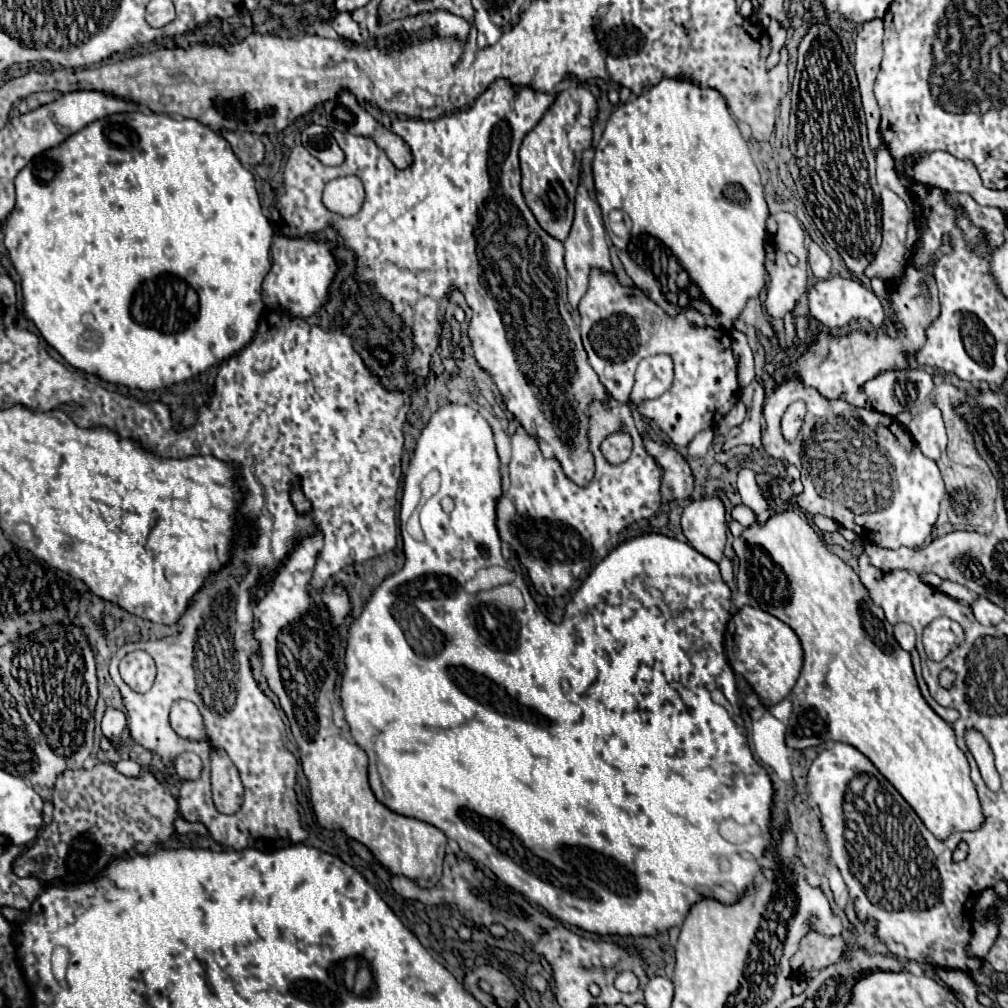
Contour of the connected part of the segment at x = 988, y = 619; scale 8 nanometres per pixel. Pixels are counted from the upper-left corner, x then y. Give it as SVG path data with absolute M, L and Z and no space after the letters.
M982 595L982 597L976 597L970 607L972 607L976 619L978 619L982 625L996 625L996 623L1000 623L1000 621L1006 617L1004 609L1000 609L998 605L994 605L994 603L992 603L988 597L984 597L984 595Z

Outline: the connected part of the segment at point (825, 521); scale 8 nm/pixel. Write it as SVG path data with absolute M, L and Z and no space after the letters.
M808 515L808 521L814 523L814 525L816 525L820 531L824 531L824 533L838 531L838 523L832 521L832 519L828 519L828 517L824 517L824 515Z

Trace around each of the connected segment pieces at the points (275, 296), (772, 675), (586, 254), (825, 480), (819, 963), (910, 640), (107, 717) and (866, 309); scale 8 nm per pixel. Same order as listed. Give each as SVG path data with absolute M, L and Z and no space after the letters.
M276 235L270 251L272 251L272 269L262 285L266 305L270 307L280 305L292 317L304 319L314 315L318 307L324 305L330 281L338 269L332 255L332 243L310 239L286 239Z
M742 607L724 633L724 651L730 667L742 675L766 707L786 699L802 669L802 647L798 635L780 619L754 607Z
M580 181L578 187L578 195L576 195L576 217L574 217L574 225L572 231L568 235L568 239L564 241L564 263L566 263L566 271L568 271L568 301L572 305L572 309L578 309L580 299L584 297L586 289L588 289L588 275L592 269L600 269L604 273L612 271L612 263L610 263L610 253L608 253L608 243L606 243L606 229L602 223L602 213L600 207L594 199L590 199L586 187Z
M800 381L784 383L766 397L762 447L768 453L776 453L776 449L784 453L788 449L780 421L786 405L798 399L808 405L804 417L804 453L800 453L802 483L820 497L820 513L824 513L824 501L828 501L836 509L840 525L856 531L864 541L886 549L923 546L938 519L940 501L946 495L938 465L924 457L910 433L894 417L876 409L854 407L844 399L826 399L816 389L800 385Z
M812 931L800 941L800 949L792 957L792 971L794 975L804 975L810 969L824 969L836 963L844 949L842 937L824 937Z
M896 623L894 625L894 637L898 641L898 645L904 651L912 651L914 649L914 629L908 623Z
M106 709L102 719L102 733L116 749L122 747L124 731L126 731L126 715L116 709Z
M830 277L824 281L816 281L808 291L808 301L810 301L810 315L826 327L842 327L858 317L858 319L868 319L872 323L872 327L878 329L878 327L882 327L884 317L886 317L880 299L872 291L862 287L860 281L856 281L856 279Z

